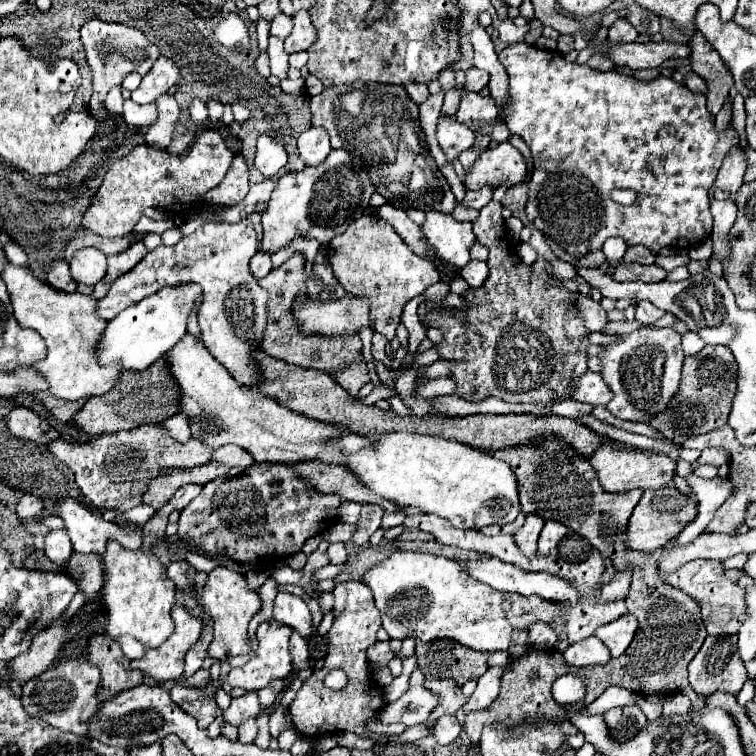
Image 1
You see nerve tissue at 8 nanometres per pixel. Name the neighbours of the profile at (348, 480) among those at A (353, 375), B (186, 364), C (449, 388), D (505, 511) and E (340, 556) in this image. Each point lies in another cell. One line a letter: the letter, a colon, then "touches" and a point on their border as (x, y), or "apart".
A: apart
B: touches (319, 461)
C: apart
D: touches (371, 489)
E: apart

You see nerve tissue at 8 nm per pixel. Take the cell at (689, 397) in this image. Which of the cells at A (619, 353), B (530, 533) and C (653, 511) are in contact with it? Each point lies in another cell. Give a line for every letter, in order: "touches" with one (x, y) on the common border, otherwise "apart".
A: touches (674, 393)
B: apart
C: apart

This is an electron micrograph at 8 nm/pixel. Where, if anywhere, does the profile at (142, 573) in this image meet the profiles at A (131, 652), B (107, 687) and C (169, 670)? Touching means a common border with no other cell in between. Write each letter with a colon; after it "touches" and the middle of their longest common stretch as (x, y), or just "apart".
A: touches (133, 637)
B: touches (109, 638)
C: touches (171, 632)

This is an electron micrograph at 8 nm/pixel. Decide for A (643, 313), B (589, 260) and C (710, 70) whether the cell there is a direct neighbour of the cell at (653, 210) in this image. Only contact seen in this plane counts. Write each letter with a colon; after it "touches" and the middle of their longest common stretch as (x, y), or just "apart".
A: apart
B: touches (592, 251)
C: touches (707, 108)

